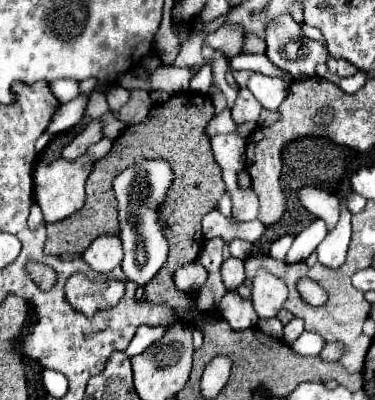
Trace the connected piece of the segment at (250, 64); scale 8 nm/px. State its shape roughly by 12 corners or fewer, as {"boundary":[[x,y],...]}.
{"boundary":[[236,54],[232,70],[254,70],[266,76],[282,74],[264,54]]}

